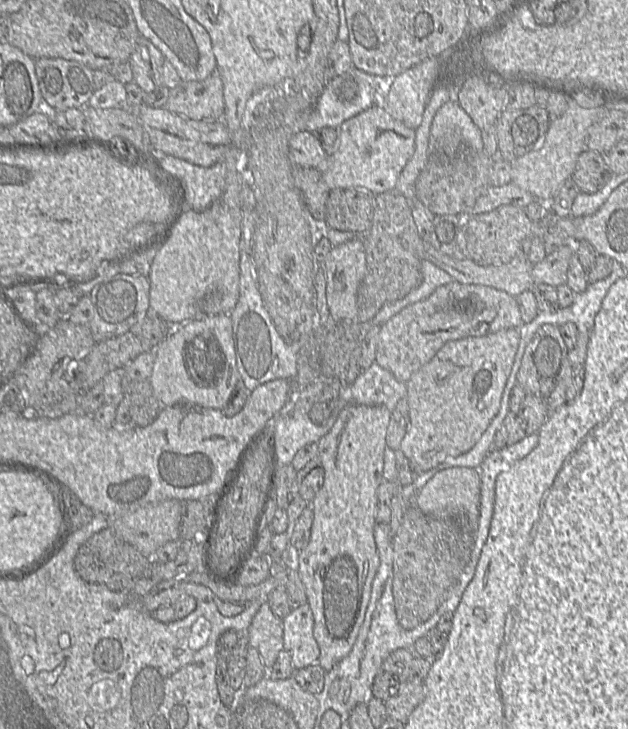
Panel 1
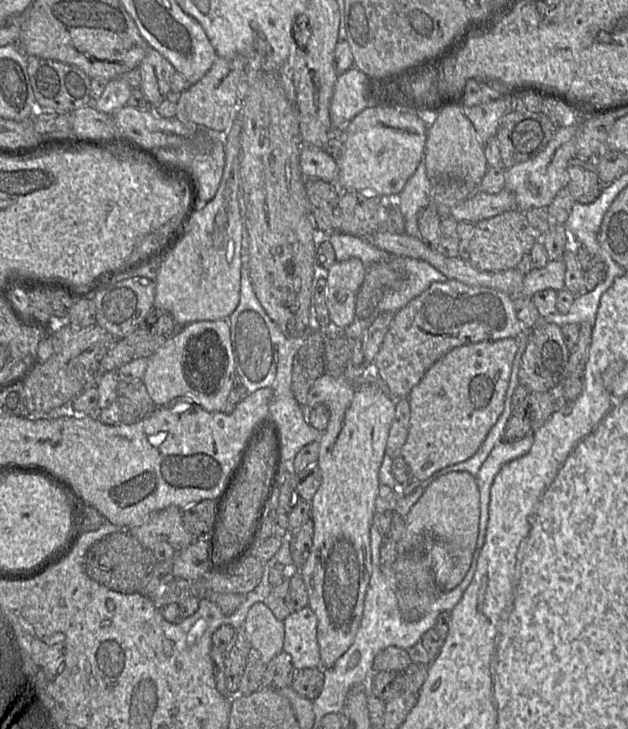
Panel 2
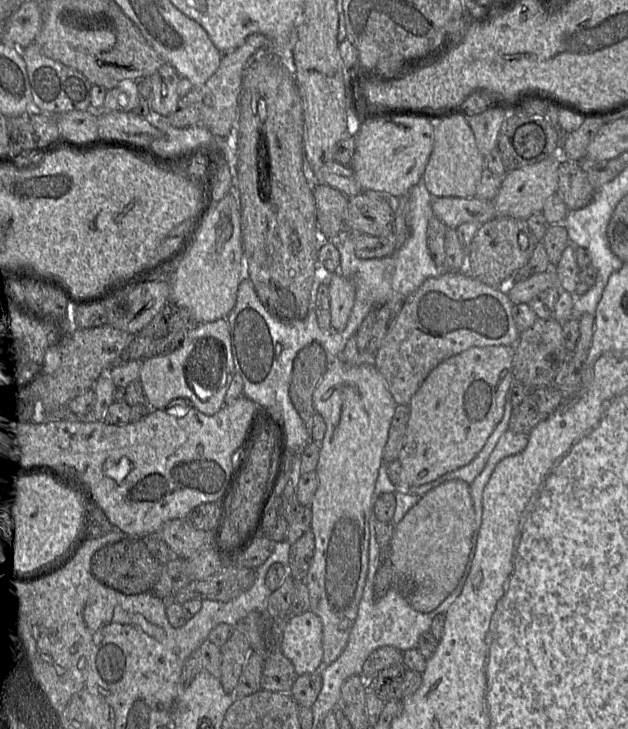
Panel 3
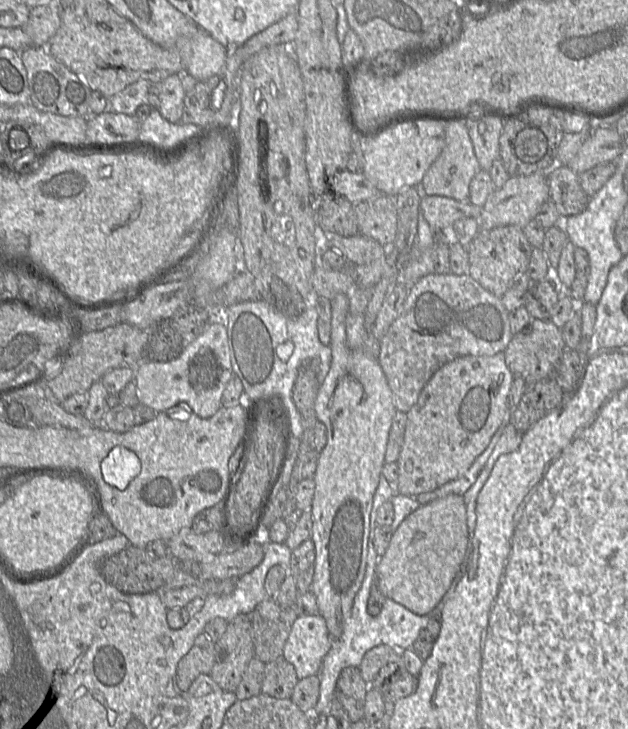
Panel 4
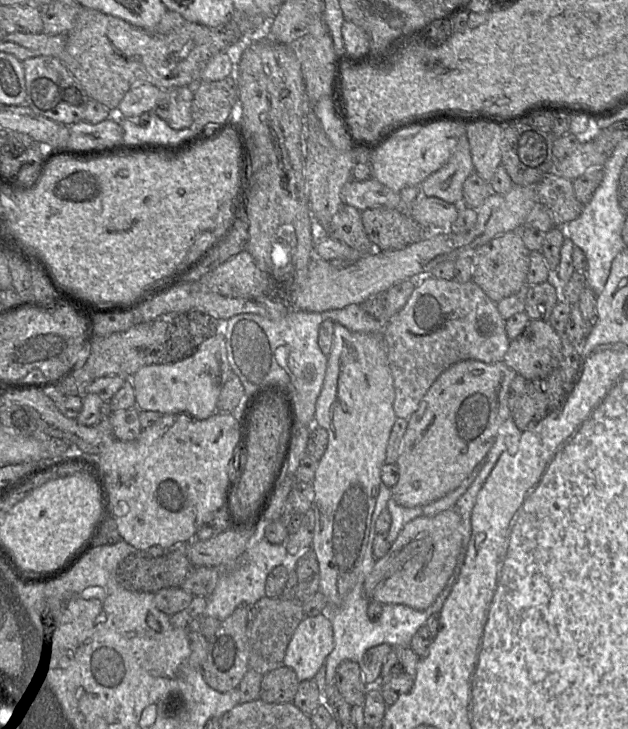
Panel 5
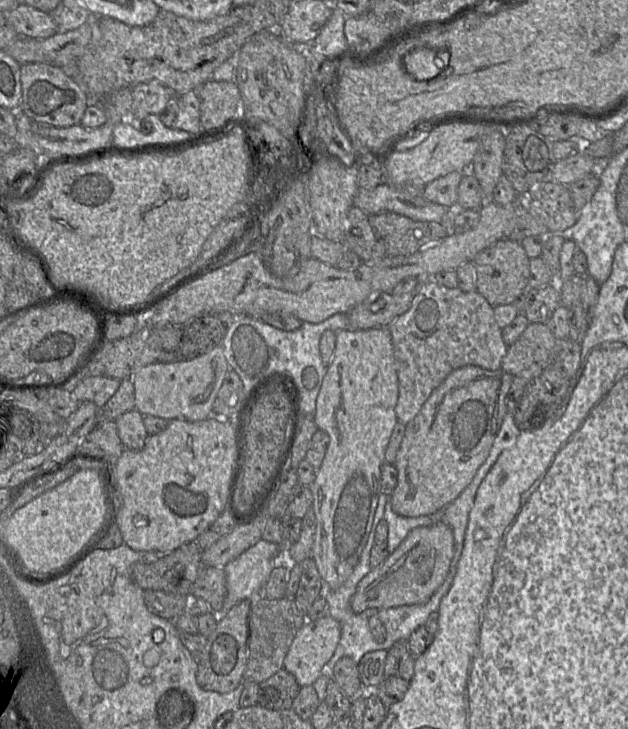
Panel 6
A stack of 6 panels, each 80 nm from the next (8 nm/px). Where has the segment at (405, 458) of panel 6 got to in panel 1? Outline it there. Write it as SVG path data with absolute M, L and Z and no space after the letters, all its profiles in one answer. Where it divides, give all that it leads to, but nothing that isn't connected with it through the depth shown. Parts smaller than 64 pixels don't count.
M507 328L484 336L446 342L434 357L419 368L406 383L409 427L400 451L426 472L448 458L468 452L481 438L500 410L502 394L510 375L520 341L519 328Z

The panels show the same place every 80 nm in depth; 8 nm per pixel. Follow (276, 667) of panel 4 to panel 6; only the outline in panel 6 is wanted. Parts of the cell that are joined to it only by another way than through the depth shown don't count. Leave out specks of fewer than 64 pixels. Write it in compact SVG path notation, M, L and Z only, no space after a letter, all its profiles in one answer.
M282 668L259 684L258 704L271 710L291 709L300 688L296 678Z

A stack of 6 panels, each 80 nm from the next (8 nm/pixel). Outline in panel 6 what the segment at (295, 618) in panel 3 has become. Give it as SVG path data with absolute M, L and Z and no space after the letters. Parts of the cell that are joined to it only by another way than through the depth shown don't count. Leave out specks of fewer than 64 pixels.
M331 616L316 620L307 620L297 633L284 660L284 669L290 672L302 686L313 685L328 671L328 662L332 658L341 637L341 626Z

